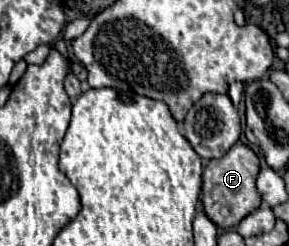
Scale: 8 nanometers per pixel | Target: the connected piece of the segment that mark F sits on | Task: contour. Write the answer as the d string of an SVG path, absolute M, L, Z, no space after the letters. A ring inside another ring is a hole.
M235 144L223 158L209 160L209 164L203 168L203 192L201 192L203 210L219 228L233 228L247 214L259 208L261 196L255 188L257 174L259 174L259 158L245 144ZM223 208L227 208L227 212L223 212Z

